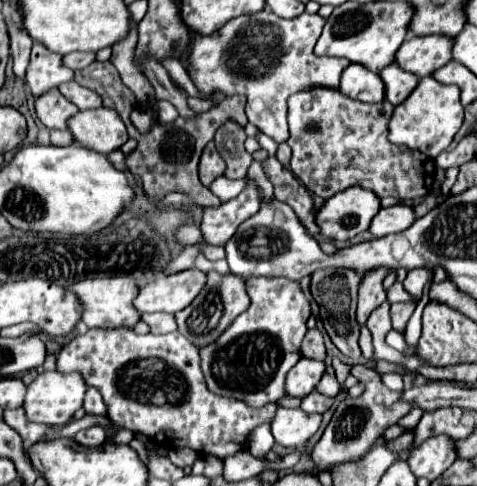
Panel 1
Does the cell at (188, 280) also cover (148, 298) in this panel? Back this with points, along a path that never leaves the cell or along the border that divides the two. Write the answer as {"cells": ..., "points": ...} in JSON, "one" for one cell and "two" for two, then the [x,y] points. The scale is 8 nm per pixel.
{"cells":"one","points":[[165,286]]}

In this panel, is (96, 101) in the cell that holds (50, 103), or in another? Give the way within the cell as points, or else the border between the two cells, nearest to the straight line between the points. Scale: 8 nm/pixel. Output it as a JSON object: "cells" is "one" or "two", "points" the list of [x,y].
{"cells":"two","points":[[57,88],[58,90],[60,90],[63,97],[66,97],[68,100],[70,100],[70,102],[73,102],[78,107],[79,111]]}

